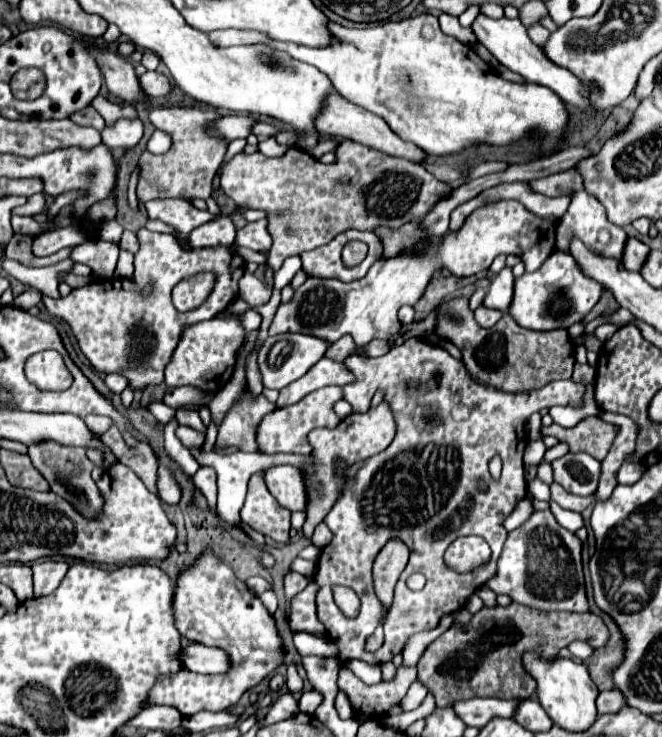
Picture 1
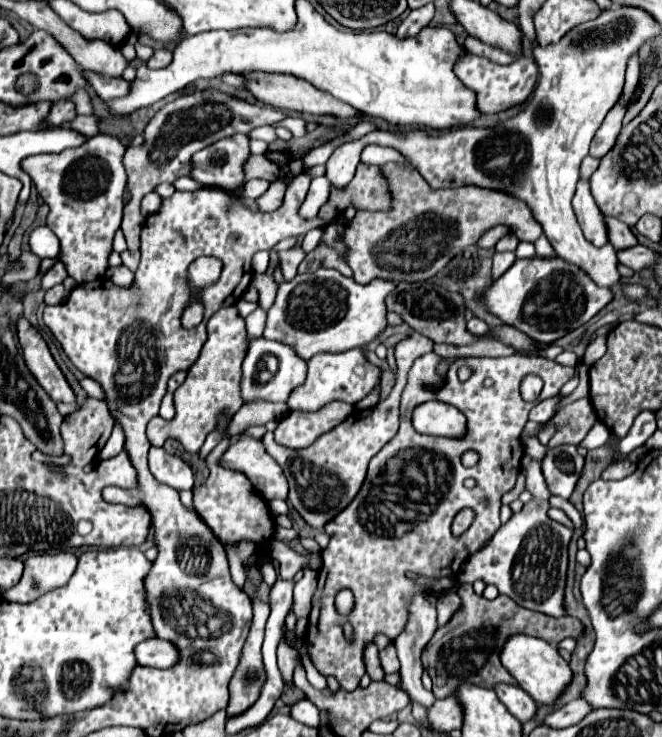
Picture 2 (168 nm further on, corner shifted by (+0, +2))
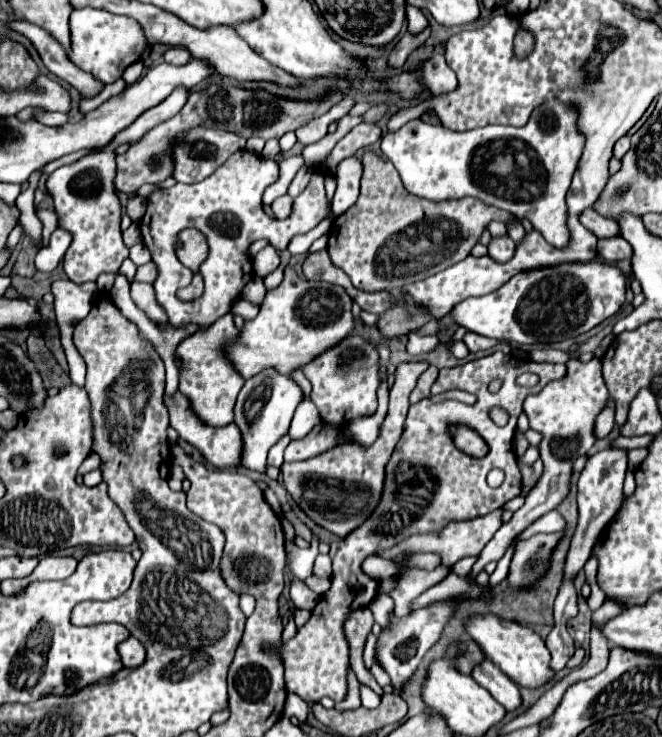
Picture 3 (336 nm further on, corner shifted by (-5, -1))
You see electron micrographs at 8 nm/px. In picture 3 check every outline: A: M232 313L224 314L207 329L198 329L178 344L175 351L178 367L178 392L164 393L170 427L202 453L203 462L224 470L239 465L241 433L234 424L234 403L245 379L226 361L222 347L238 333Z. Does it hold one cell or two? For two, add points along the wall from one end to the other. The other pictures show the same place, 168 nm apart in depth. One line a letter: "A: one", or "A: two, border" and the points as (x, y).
A: two, border (178, 391), (191, 402), (191, 408), (202, 421), (214, 426), (233, 423)

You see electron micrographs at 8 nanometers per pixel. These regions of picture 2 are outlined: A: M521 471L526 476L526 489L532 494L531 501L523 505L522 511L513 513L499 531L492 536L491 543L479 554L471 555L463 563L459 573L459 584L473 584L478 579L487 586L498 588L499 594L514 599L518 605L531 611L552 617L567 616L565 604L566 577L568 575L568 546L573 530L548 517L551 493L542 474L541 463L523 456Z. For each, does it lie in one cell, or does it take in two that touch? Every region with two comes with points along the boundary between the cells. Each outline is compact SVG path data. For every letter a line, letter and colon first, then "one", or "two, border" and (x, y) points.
A: one

